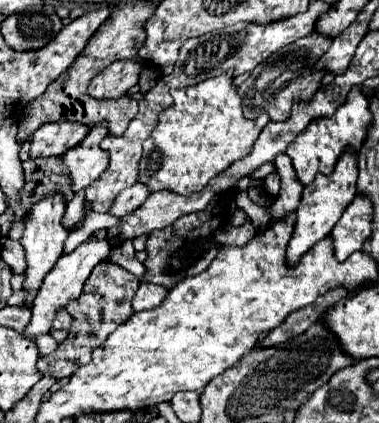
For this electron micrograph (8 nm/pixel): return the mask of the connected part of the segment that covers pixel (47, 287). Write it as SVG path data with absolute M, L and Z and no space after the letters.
M90 235L72 253L62 255L56 261L54 269L44 277L44 283L42 283L42 287L40 287L34 303L32 303L32 321L26 325L26 329L24 329L22 335L28 337L28 339L34 339L38 335L48 335L52 331L52 321L56 319L56 313L60 309L64 309L70 301L74 301L74 299L80 297L84 281L88 279L88 275L92 273L92 269L110 255L110 251L112 251L112 247L110 247L108 239L98 239L98 237Z

